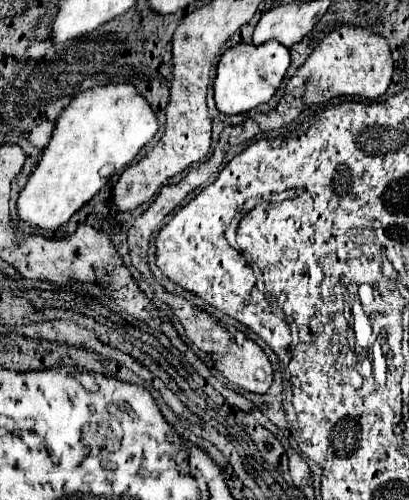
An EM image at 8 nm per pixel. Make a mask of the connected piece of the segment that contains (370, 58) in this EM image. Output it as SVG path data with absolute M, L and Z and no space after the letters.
M341 25L339 29L325 35L325 39L313 49L313 53L307 57L307 61L297 69L297 73L291 77L289 87L285 89L283 99L273 111L257 113L257 117L249 117L245 123L225 127L219 137L219 147L227 151L229 147L251 141L261 131L273 131L279 129L291 121L297 119L297 115L309 107L327 103L333 97L365 97L365 99L377 99L381 97L387 87L391 85L393 77L393 57L391 49L385 41L385 37L371 33L365 27L349 27Z

